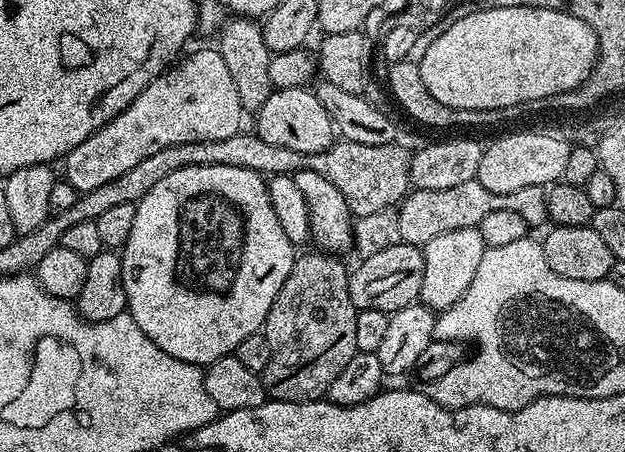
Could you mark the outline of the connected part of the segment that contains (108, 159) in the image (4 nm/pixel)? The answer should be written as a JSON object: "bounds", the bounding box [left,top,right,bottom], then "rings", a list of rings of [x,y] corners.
{"bounds":[64,46,243,192],"rings":[[[213,46],[188,55],[153,79],[124,113],[68,152],[64,157],[64,175],[78,192],[97,189],[112,181],[112,177],[128,173],[132,165],[140,165],[144,157],[152,157],[152,153],[160,153],[160,149],[168,145],[180,145],[184,141],[220,141],[220,137],[232,137],[243,130],[240,93],[236,93],[224,57],[220,57]]]}

